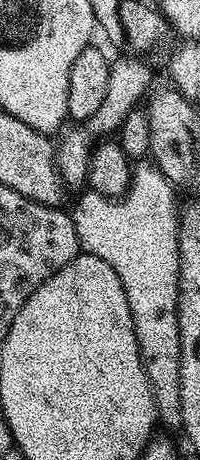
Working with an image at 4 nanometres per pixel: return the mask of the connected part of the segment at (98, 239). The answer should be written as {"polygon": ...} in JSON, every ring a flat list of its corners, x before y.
{"polygon":[[141,163,133,169,133,178,129,184,129,189,123,196,104,197,92,191,85,191,80,194,81,198,77,201,77,206,71,209,71,216,75,223,75,235,77,236,77,244,84,252,95,255,95,259,103,259,107,263,111,263,115,275,119,275,119,283,123,283,123,291,127,295,127,307,131,307,131,319,135,327,135,339,139,343,139,351,141,352,141,361,145,364,145,370,149,376,149,382,153,388,155,395,155,407,157,415,162,426,166,425,169,429,175,431,181,429,181,396,179,395,179,355,181,348,179,347,179,317,177,315,177,292,179,291,179,267,181,260,179,259,179,235,181,234,181,218,179,216,179,201,177,205,178,194,175,187,170,183,163,174,161,174,156,165,152,163]]}

